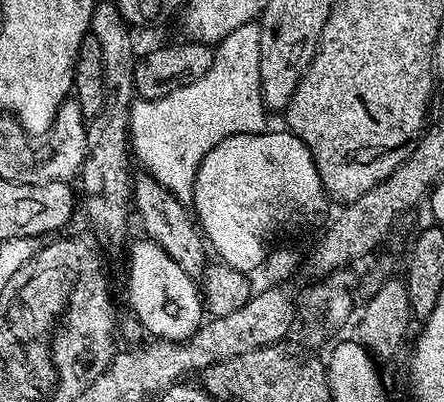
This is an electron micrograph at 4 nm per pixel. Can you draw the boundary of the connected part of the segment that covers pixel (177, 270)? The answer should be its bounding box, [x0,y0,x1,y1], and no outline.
[129,239,203,341]

